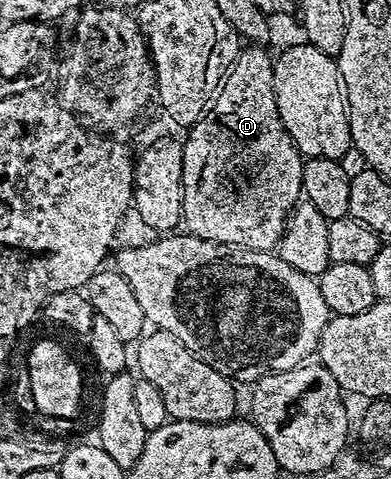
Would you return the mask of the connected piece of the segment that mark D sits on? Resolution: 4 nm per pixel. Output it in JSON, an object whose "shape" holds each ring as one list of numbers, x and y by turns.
{"shape":[[250,45,239,50,238,59,230,74,226,77,221,91,218,92,218,99,210,112,193,127,189,128,187,139,182,143,183,149,183,213,184,227,189,234,207,239,213,243,226,243,229,247,247,247,253,251,274,251,278,242,281,241,286,231,286,223,290,220,300,200,303,198,302,189,302,164,304,156,298,152,297,145,292,141,290,134,284,129,284,121,280,121,280,109,276,105,274,96,274,59,266,52,267,48,262,45]]}

